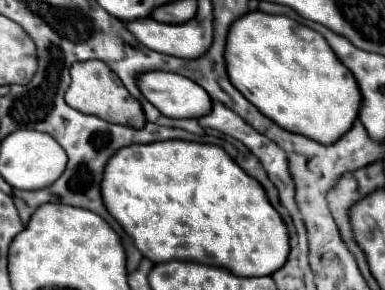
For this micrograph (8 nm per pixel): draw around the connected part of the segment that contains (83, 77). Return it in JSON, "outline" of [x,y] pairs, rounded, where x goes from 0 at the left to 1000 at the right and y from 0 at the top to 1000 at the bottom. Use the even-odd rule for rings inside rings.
{"outline":[[[262,207],[195,214],[184,228],[184,297],[169,317],[169,352],[216,393],[242,393],[294,428],[325,428],[340,441],[377,434],[377,393],[366,379],[366,359],[330,317],[299,248],[288,248],[288,234],[278,234],[278,221],[268,221]]]}

